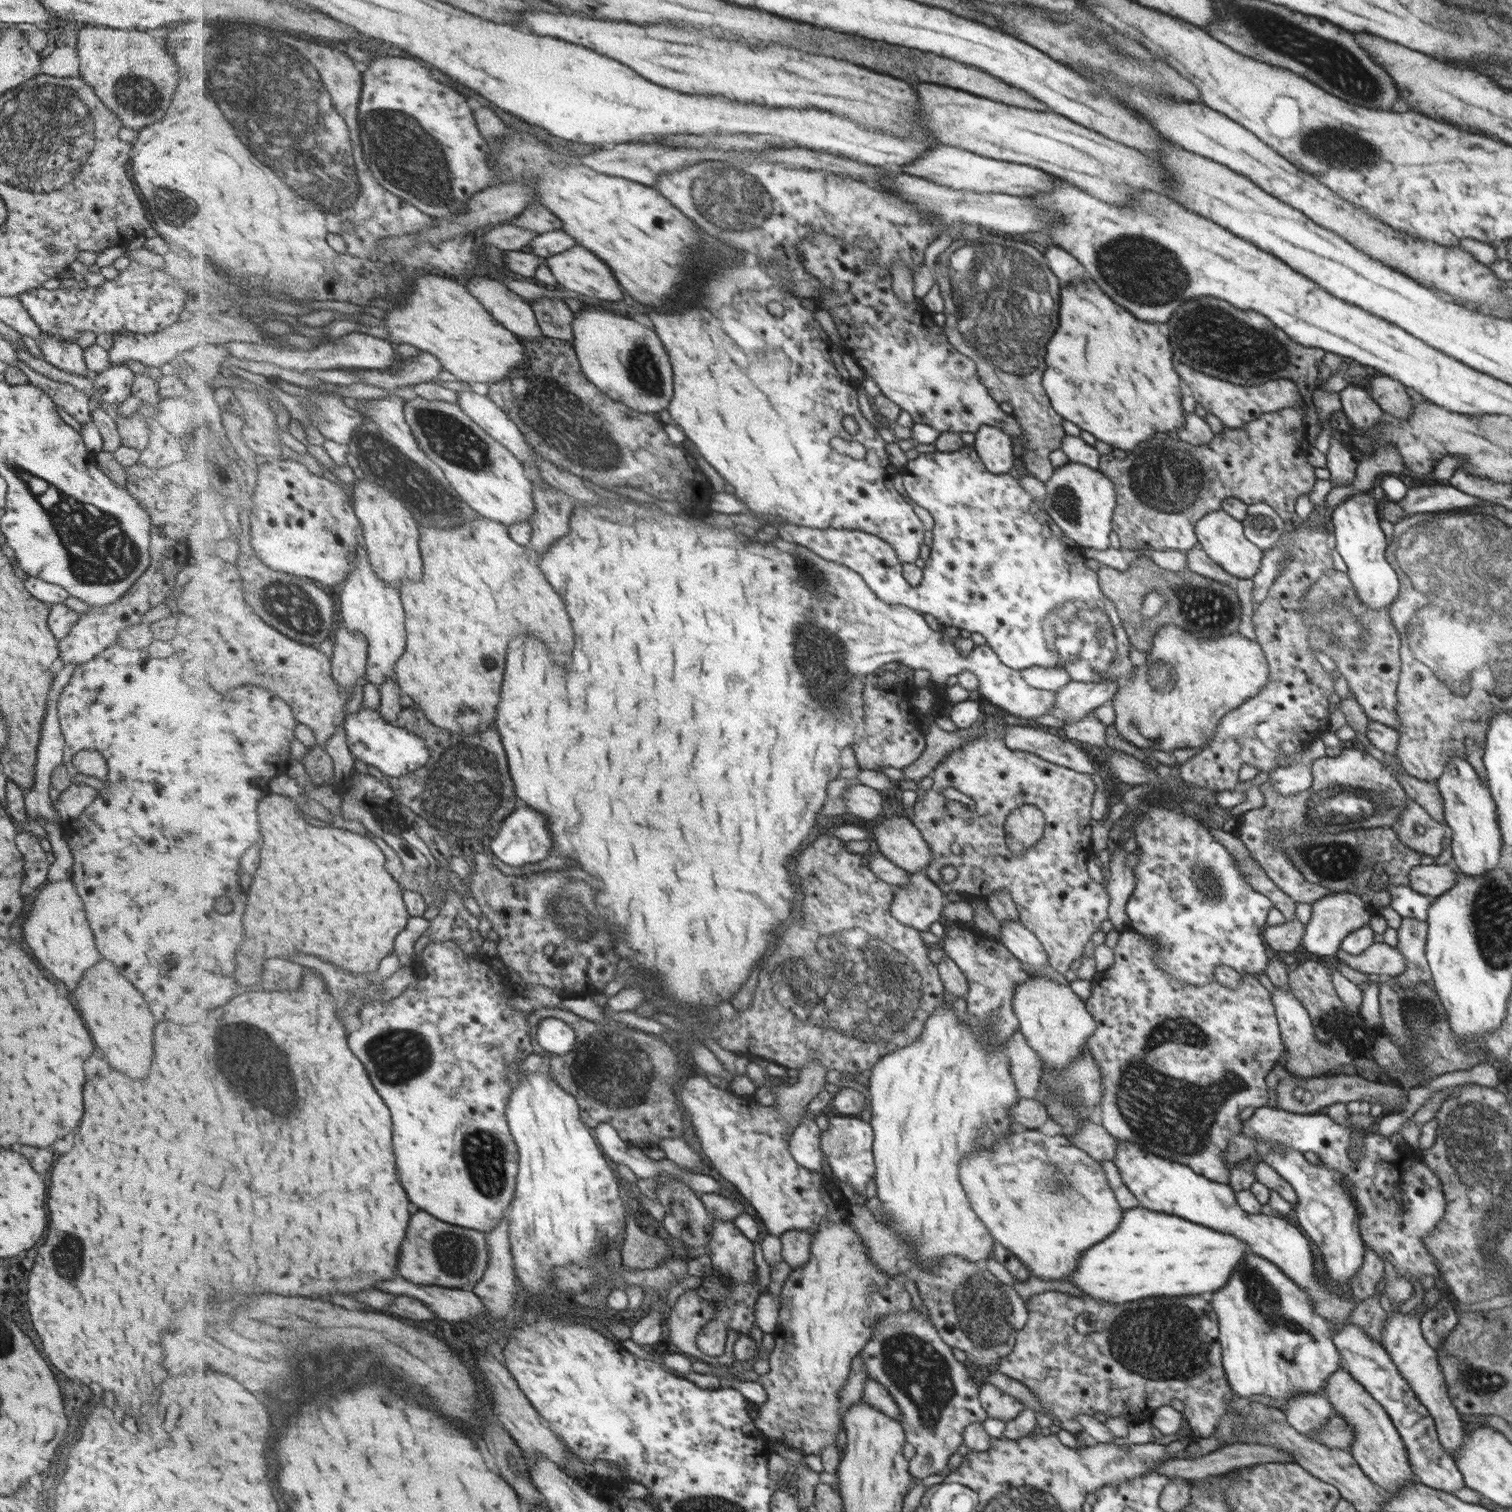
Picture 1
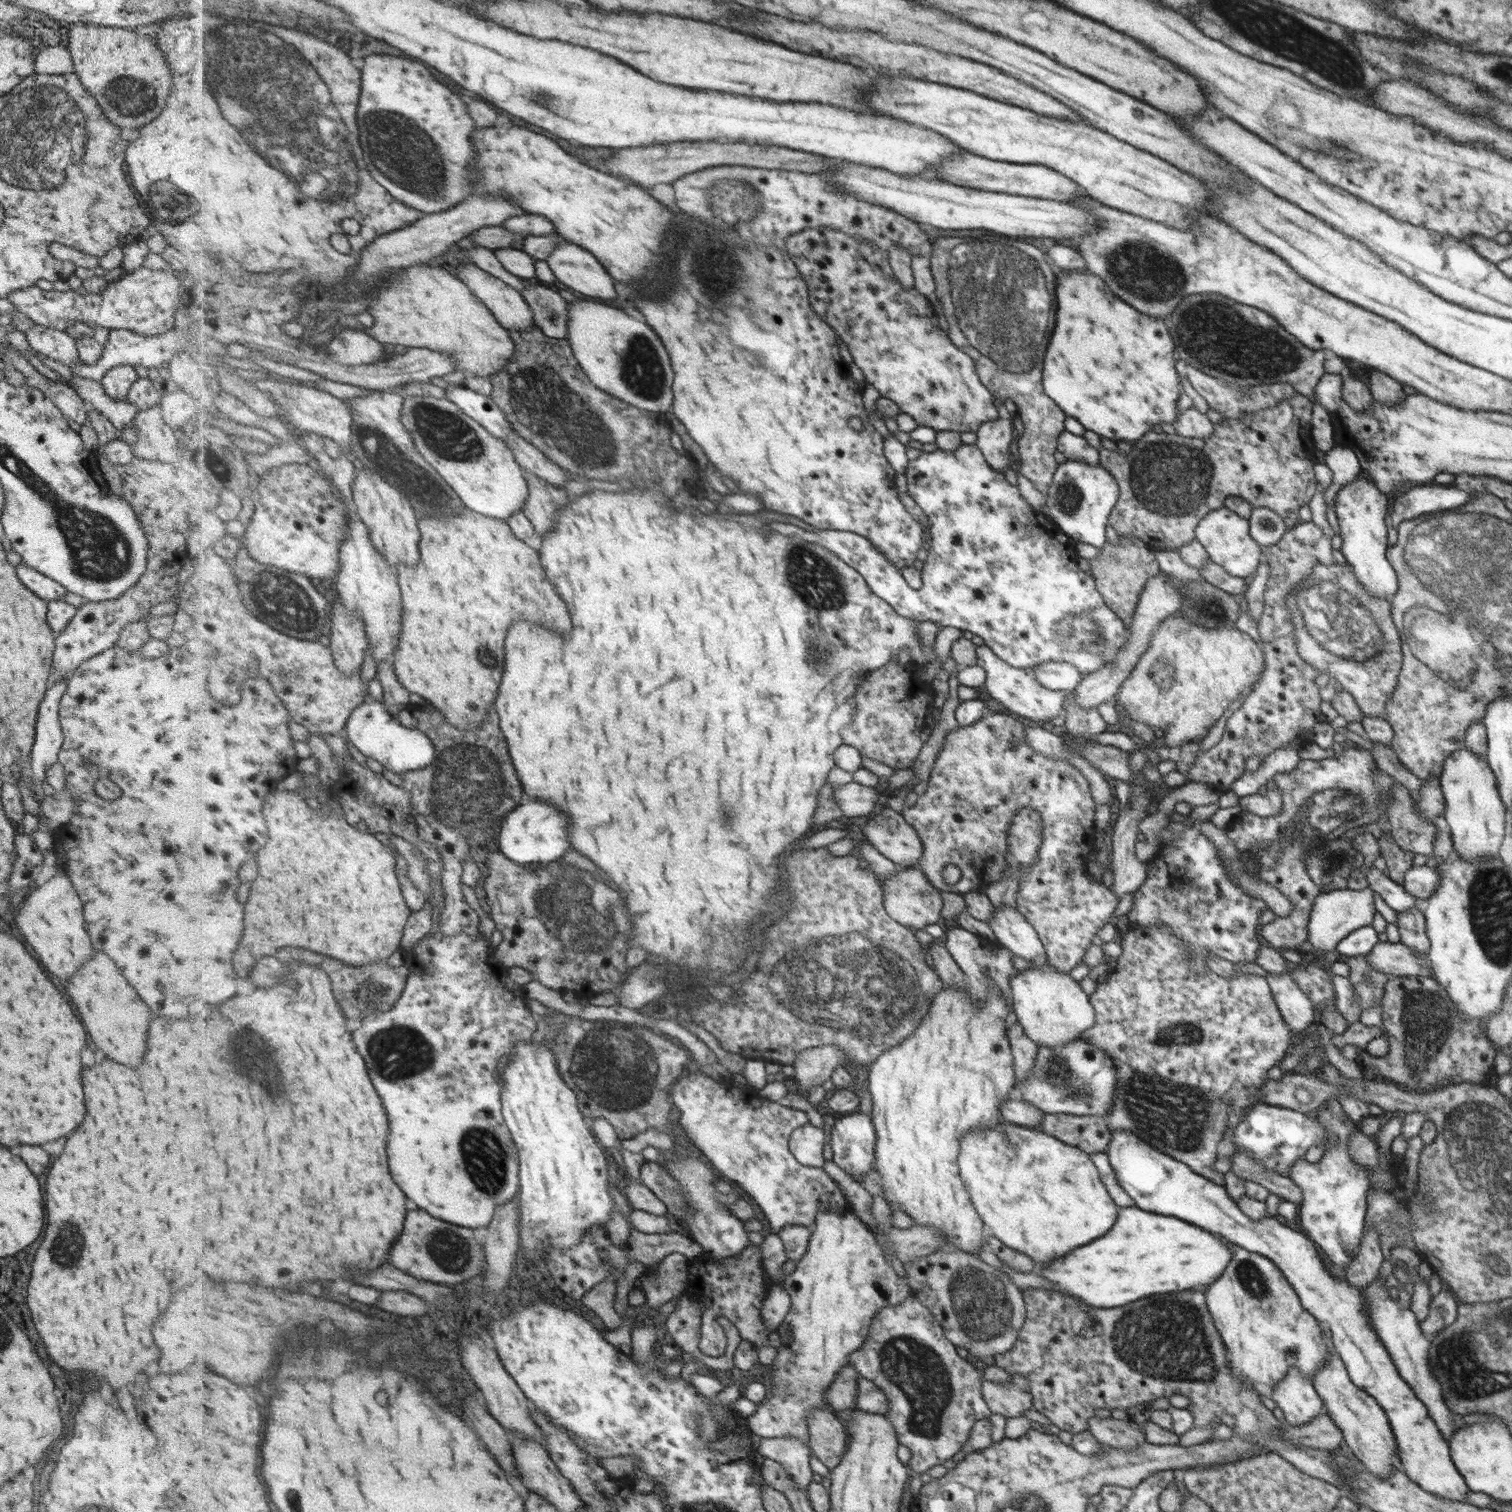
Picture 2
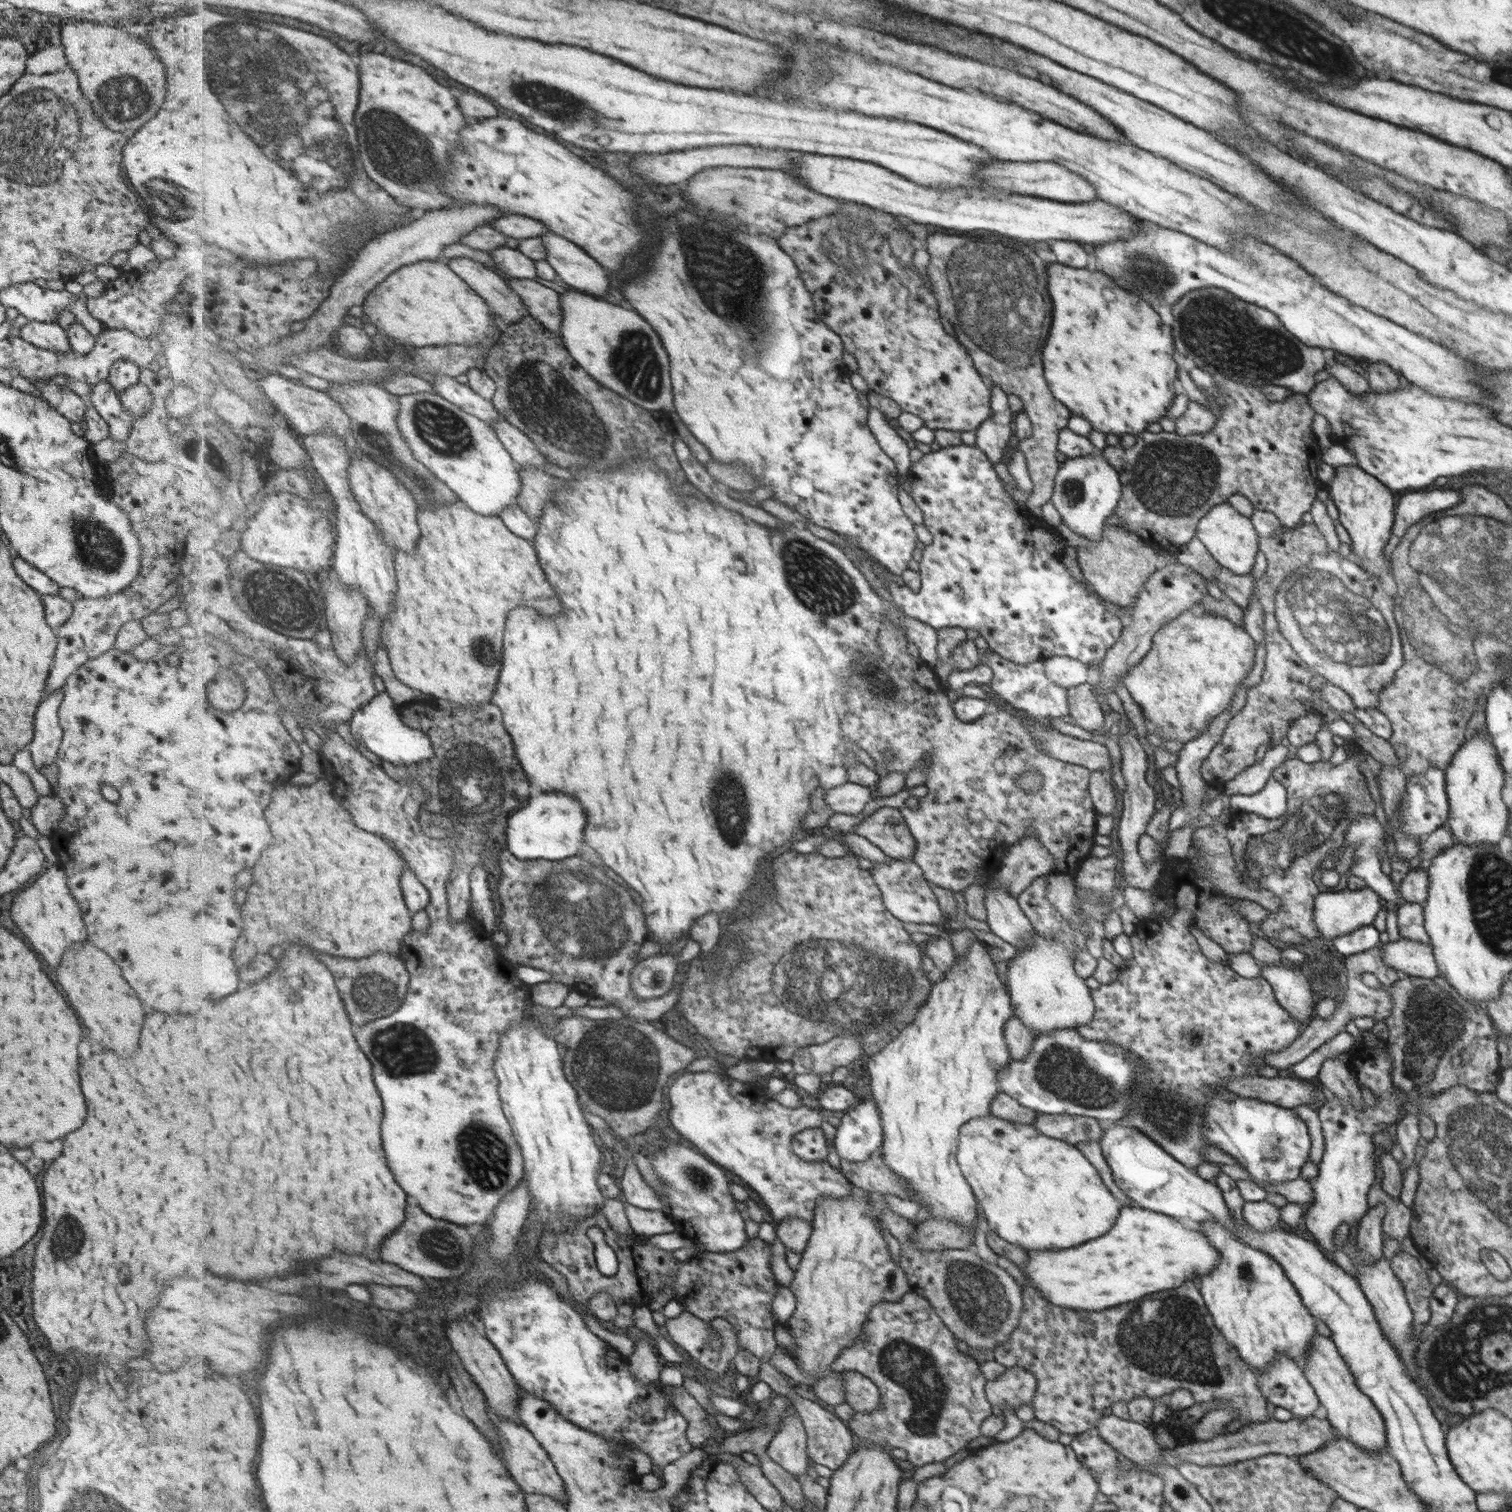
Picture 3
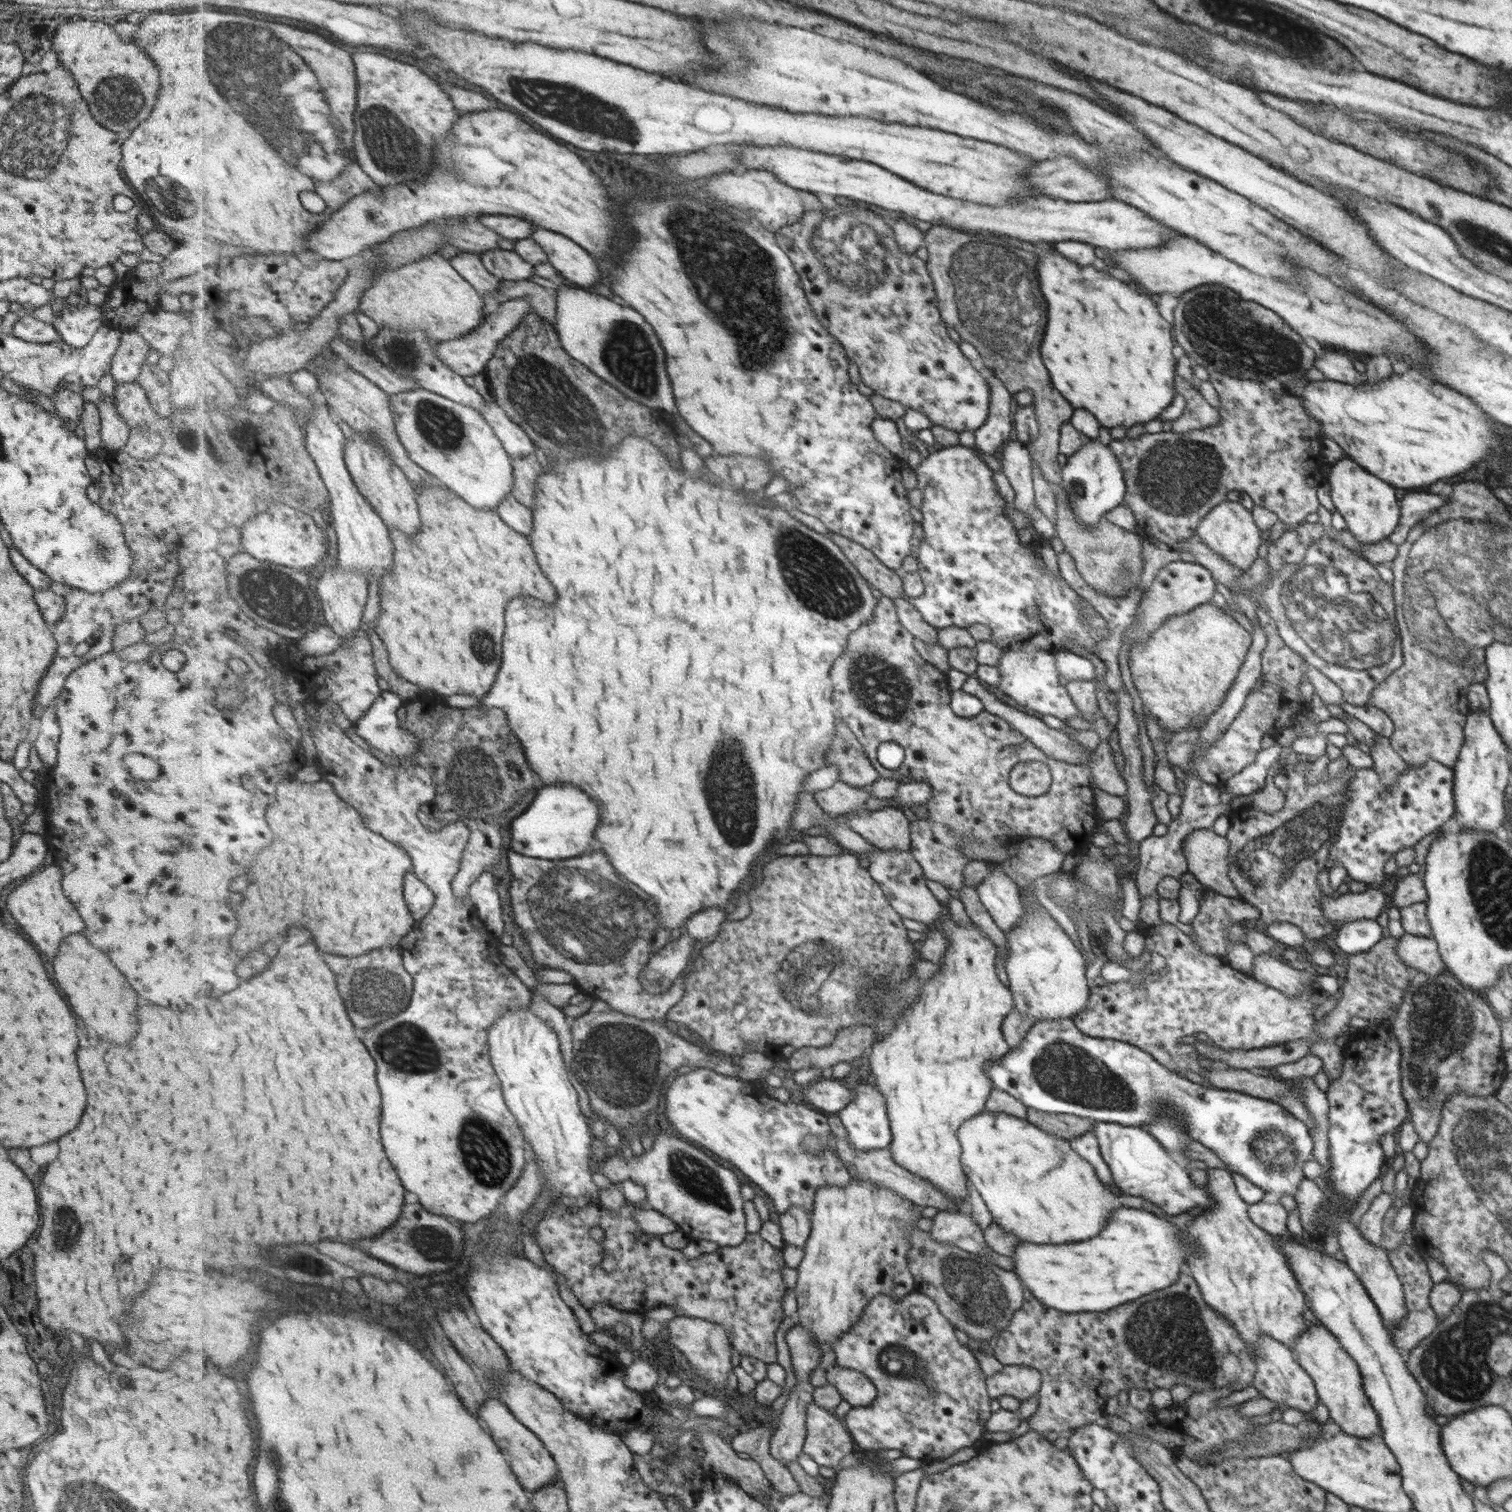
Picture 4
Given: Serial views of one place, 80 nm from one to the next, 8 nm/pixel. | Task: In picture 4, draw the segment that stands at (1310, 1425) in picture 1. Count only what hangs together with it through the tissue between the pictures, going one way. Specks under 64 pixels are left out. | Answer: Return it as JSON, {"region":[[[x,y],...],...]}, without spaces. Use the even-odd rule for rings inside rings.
{"region":[[[1261,1336],[1258,1350],[1253,1355],[1256,1374],[1252,1380],[1252,1386],[1266,1400],[1281,1402],[1285,1408],[1292,1408],[1303,1414],[1309,1414],[1318,1404],[1316,1390],[1311,1378],[1299,1367],[1291,1350],[1283,1344],[1275,1342],[1273,1337]]]}

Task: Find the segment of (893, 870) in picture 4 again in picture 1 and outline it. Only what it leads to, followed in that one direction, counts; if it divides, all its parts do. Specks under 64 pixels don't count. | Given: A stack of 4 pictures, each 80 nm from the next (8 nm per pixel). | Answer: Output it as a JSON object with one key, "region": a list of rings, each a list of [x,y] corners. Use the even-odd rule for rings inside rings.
{"region":[[[923,872],[910,874],[905,886],[893,890],[890,914],[901,925],[925,932],[931,924],[940,922],[944,893]]]}

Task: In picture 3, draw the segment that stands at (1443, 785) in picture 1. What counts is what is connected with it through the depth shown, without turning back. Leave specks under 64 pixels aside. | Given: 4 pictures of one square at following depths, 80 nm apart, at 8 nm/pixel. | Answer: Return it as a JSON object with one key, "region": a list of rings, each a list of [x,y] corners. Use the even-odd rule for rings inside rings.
{"region":[[[1486,731],[1465,741],[1456,751],[1452,762],[1444,768],[1446,776],[1446,795],[1449,800],[1449,815],[1447,823],[1451,832],[1457,838],[1457,843],[1474,845],[1497,844],[1505,832],[1509,812],[1501,802],[1503,788],[1503,769],[1498,763],[1498,756],[1492,738]]]}

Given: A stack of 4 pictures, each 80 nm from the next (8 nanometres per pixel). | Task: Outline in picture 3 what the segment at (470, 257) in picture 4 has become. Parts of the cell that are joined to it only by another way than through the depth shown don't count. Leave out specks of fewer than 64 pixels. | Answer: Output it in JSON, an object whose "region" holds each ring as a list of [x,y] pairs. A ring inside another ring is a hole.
{"region":[[[457,257],[448,260],[450,267],[468,282],[509,325],[529,315],[523,299],[495,270],[481,264],[477,259]]]}

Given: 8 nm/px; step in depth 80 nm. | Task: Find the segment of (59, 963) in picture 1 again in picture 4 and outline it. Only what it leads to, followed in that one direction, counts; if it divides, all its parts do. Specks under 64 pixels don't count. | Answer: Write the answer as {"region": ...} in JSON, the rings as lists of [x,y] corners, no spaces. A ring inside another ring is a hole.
{"region":[[[47,865],[23,877],[23,880],[7,894],[7,910],[11,912],[13,920],[25,930],[31,944],[47,958],[53,958],[63,936],[83,930],[82,918],[62,891],[62,870],[57,865]]]}

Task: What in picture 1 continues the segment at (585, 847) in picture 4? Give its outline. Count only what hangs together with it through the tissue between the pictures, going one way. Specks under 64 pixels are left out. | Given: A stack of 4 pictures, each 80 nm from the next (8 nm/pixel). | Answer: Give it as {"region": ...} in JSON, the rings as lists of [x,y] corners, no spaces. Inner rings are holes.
{"region":[[[522,804],[505,818],[500,831],[487,843],[494,856],[507,866],[517,868],[544,861],[554,850],[554,836],[548,825],[547,816],[539,814],[535,808],[529,808],[527,804]]]}

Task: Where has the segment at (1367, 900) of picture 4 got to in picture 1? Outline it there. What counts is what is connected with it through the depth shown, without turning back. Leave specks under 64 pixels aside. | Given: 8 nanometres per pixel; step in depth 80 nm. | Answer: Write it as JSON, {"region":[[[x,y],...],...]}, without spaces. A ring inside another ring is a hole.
{"region":[[[1351,892],[1330,893],[1316,903],[1312,904],[1312,915],[1307,924],[1304,925],[1303,940],[1298,949],[1315,954],[1315,956],[1331,956],[1338,951],[1341,940],[1357,928],[1362,928],[1369,923],[1369,908],[1365,906],[1365,898],[1351,894]]]}

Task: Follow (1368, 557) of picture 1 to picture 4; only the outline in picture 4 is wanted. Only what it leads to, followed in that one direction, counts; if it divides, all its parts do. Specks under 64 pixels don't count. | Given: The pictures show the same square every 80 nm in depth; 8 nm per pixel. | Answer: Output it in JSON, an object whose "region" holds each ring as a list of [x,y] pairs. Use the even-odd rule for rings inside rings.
{"region":[[[1343,458],[1329,465],[1325,482],[1330,486],[1330,499],[1335,511],[1341,515],[1349,531],[1359,542],[1373,544],[1387,538],[1397,525],[1400,508],[1393,486],[1373,476],[1356,461]]]}

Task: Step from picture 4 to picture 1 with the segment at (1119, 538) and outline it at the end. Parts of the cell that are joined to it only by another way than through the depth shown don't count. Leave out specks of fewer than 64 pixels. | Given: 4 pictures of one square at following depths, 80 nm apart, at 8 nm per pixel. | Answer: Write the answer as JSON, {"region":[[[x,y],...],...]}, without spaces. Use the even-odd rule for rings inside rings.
{"region":[[[1133,550],[1127,554],[1128,567],[1120,571],[1119,569],[1111,568],[1107,565],[1099,565],[1096,576],[1099,578],[1100,591],[1115,604],[1117,616],[1120,617],[1120,623],[1123,625],[1124,632],[1127,634],[1127,639],[1130,644],[1138,651],[1147,654],[1152,646],[1152,636],[1161,625],[1173,623],[1182,629],[1187,629],[1189,632],[1199,635],[1200,637],[1218,637],[1227,633],[1237,633],[1237,624],[1239,624],[1239,602],[1235,591],[1231,592],[1229,586],[1215,582],[1204,576],[1196,575],[1194,572],[1170,572],[1165,571],[1160,565],[1155,564],[1152,558],[1147,554],[1146,550]],[[1149,591],[1157,591],[1165,600],[1164,607],[1151,618],[1144,618],[1140,615],[1143,610],[1144,596]]]}

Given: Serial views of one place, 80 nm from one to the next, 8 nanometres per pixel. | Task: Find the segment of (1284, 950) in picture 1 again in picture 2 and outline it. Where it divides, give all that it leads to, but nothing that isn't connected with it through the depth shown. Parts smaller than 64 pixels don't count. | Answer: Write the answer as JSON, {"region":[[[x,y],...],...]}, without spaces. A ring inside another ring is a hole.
{"region":[[[1343,749],[1338,757],[1317,761],[1300,759],[1293,770],[1277,773],[1271,778],[1281,791],[1282,809],[1277,814],[1257,816],[1242,810],[1225,829],[1227,838],[1234,842],[1239,853],[1239,861],[1243,863],[1245,873],[1275,887],[1291,903],[1291,911],[1287,916],[1276,916],[1272,922],[1262,926],[1261,936],[1274,949],[1293,950],[1308,939],[1308,916],[1311,914],[1312,905],[1317,896],[1327,892],[1321,884],[1317,885],[1309,877],[1304,864],[1305,853],[1315,845],[1319,845],[1321,841],[1327,841],[1333,837],[1350,836],[1357,827],[1367,825],[1377,828],[1380,822],[1387,825],[1386,806],[1395,781],[1378,769],[1375,772],[1371,771],[1376,770],[1374,767],[1371,753],[1363,749]]]}

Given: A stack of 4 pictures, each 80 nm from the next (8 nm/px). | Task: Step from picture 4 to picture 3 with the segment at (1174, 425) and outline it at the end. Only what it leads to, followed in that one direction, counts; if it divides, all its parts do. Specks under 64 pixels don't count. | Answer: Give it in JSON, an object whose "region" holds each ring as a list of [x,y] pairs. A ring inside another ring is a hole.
{"region":[[[1187,402],[1187,410],[1179,416],[1172,419],[1175,424],[1174,432],[1179,436],[1191,436],[1207,432],[1216,425],[1216,418],[1211,414],[1208,408],[1204,408],[1197,402]]]}

